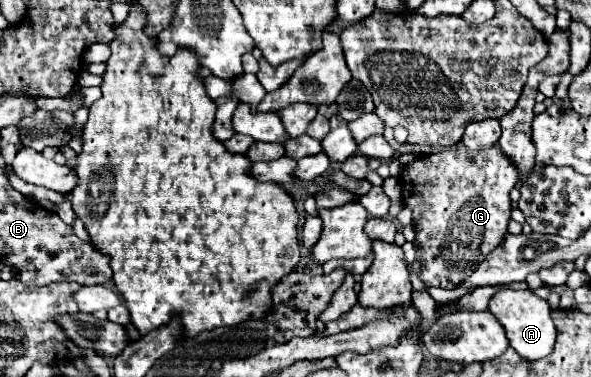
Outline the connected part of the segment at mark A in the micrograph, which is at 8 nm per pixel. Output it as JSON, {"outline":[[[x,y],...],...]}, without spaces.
{"outline":[[[501,289],[497,291],[489,305],[487,311],[503,325],[507,339],[511,343],[511,347],[527,361],[535,361],[535,359],[543,359],[553,351],[555,345],[555,325],[551,319],[551,309],[547,305],[547,301],[539,299],[535,293],[527,291],[513,291],[513,289]]]}

